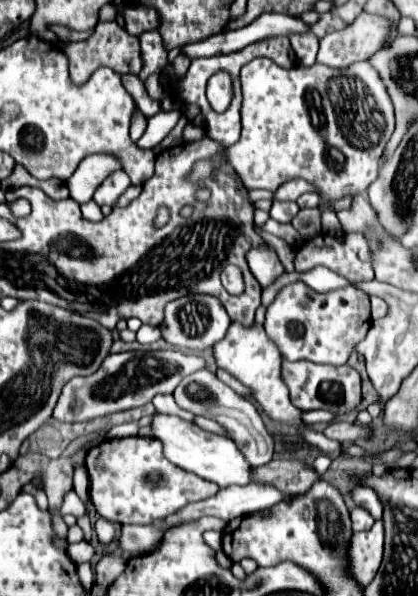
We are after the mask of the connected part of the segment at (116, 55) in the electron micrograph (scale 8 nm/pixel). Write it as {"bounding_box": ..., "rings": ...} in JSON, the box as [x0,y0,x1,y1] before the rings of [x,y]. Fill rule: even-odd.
{"bounding_box":[63,21,143,85],"rings":[[[116,21],[99,22],[93,35],[85,41],[79,43],[69,43],[63,53],[69,59],[69,75],[71,81],[75,85],[83,85],[87,83],[87,79],[91,77],[91,73],[97,67],[111,67],[113,71],[121,73],[121,75],[139,75],[139,71],[143,69],[143,57],[141,57],[141,45],[137,37],[131,37],[125,29],[121,29]]]}

